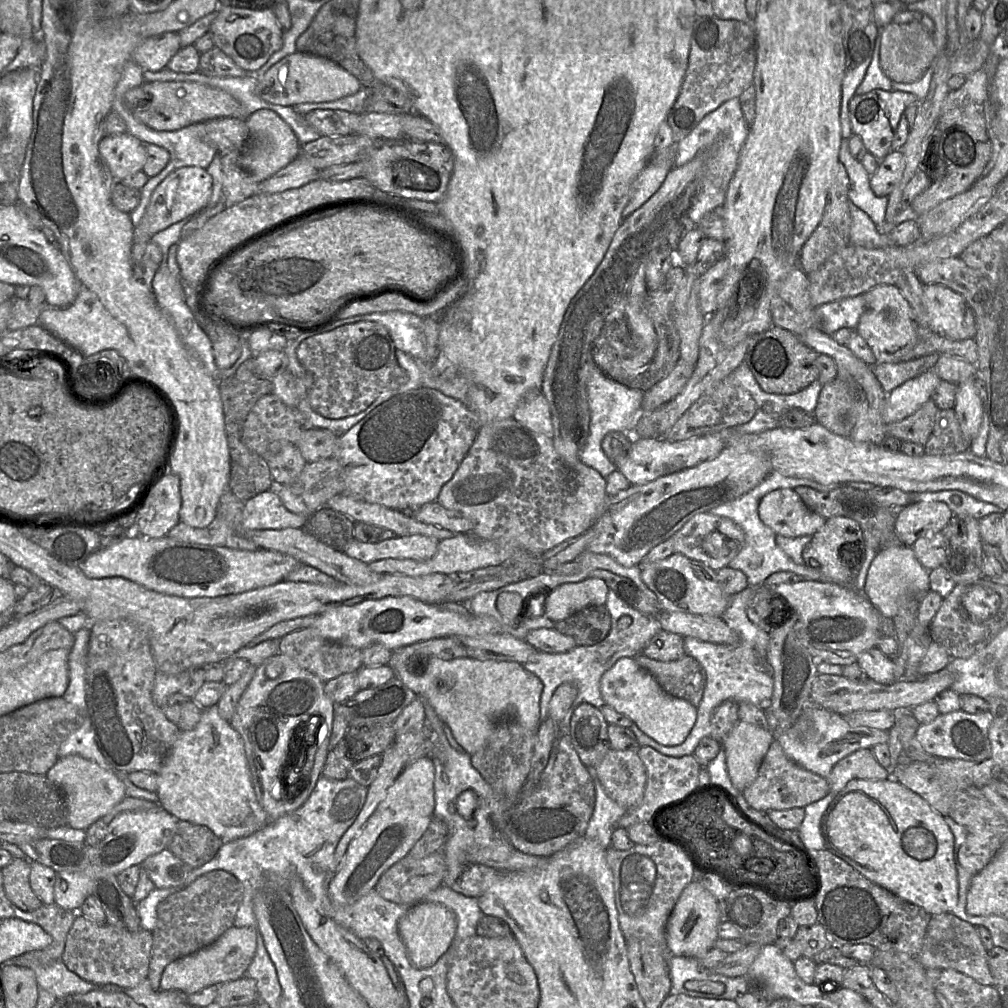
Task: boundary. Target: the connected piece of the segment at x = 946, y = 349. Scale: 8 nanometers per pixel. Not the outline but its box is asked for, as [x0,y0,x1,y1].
[856,285,978,365]

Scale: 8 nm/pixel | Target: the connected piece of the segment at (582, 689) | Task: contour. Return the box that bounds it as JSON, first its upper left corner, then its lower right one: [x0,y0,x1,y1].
[522,589,662,736]

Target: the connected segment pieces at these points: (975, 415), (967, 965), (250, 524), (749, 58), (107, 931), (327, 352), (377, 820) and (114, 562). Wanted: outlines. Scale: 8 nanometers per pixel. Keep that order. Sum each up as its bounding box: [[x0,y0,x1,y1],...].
[[954,377,984,441],[917,913,994,986],[242,488,307,533],[666,16,755,141],[62,916,152,988],[297,321,408,419],[328,756,434,906],[81,533,301,598]]

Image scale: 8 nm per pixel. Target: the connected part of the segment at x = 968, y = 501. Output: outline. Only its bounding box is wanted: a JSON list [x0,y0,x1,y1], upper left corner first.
[912,490,1004,519]

